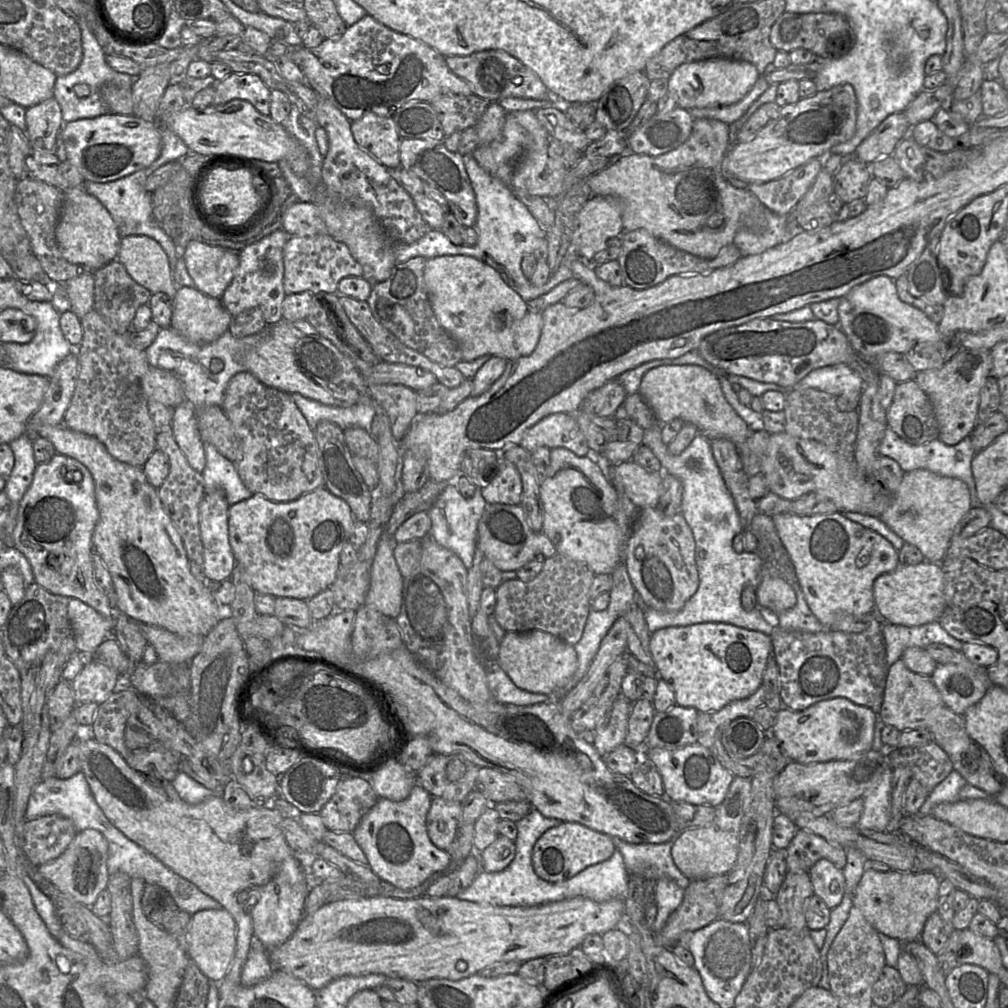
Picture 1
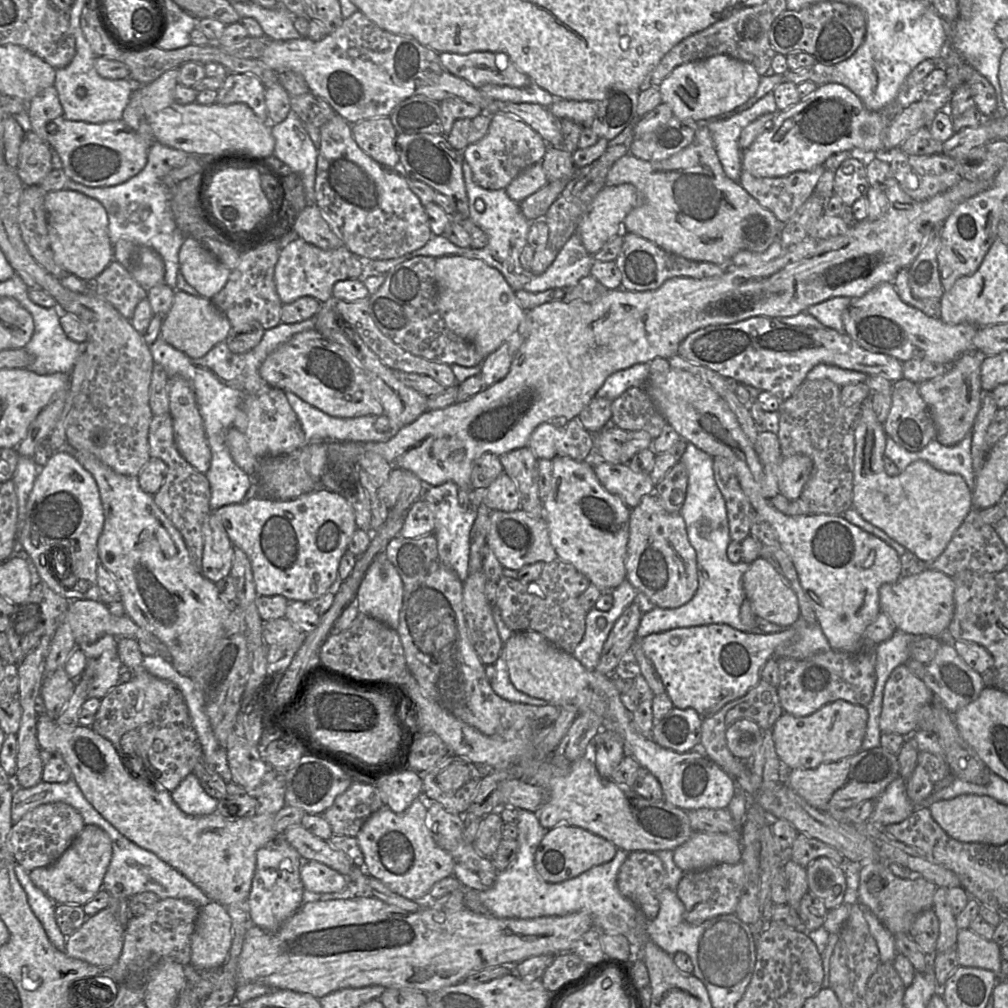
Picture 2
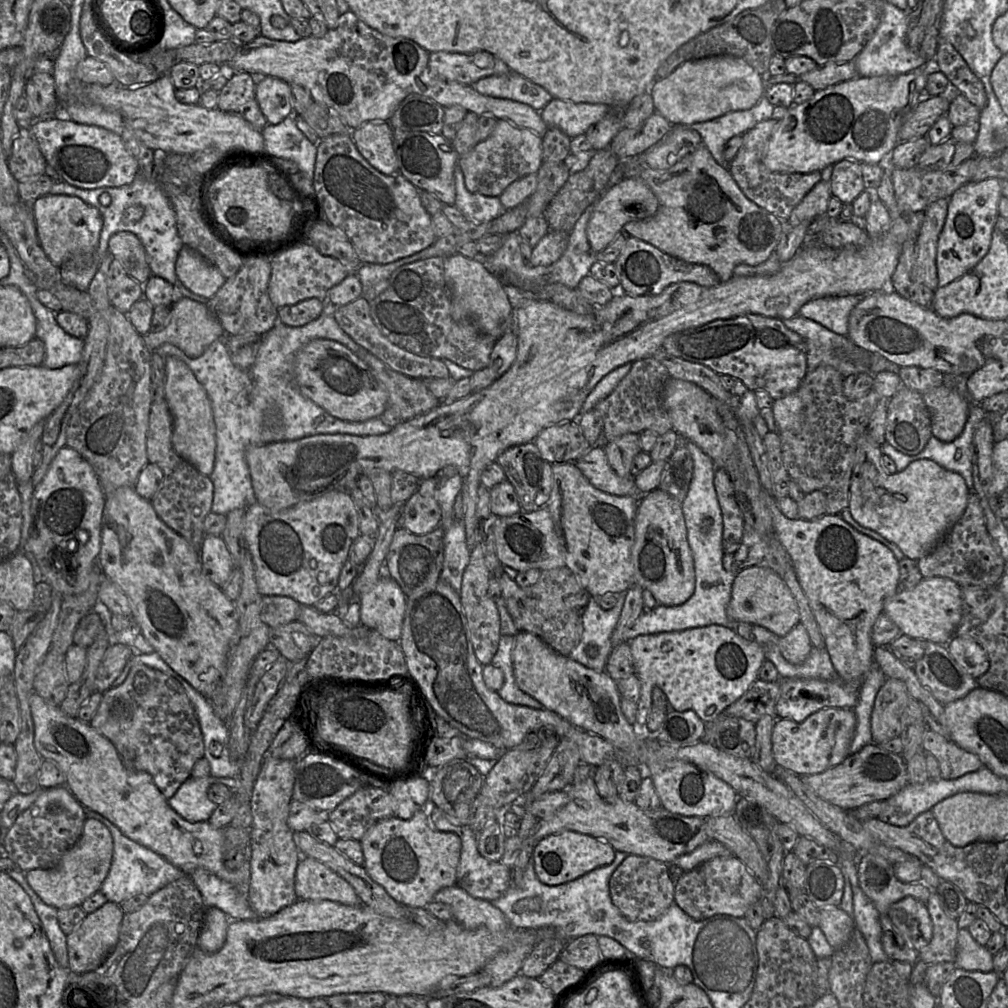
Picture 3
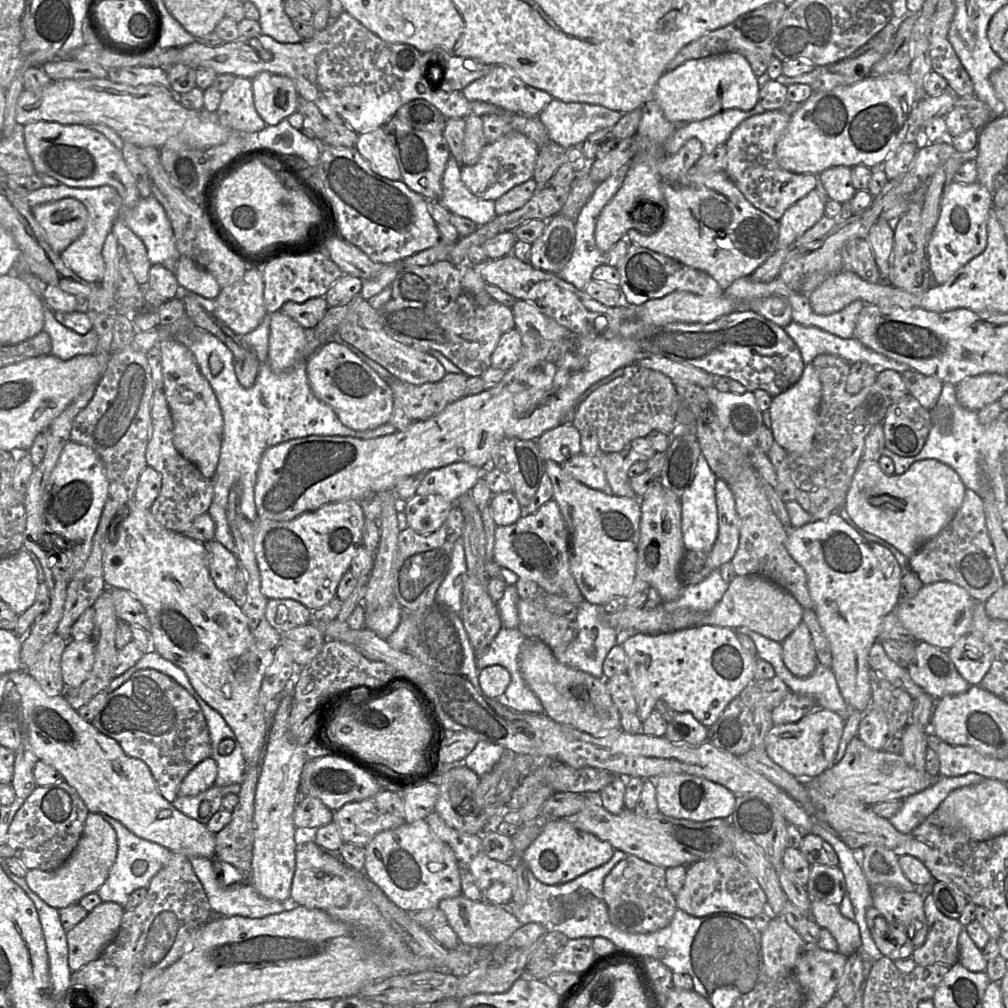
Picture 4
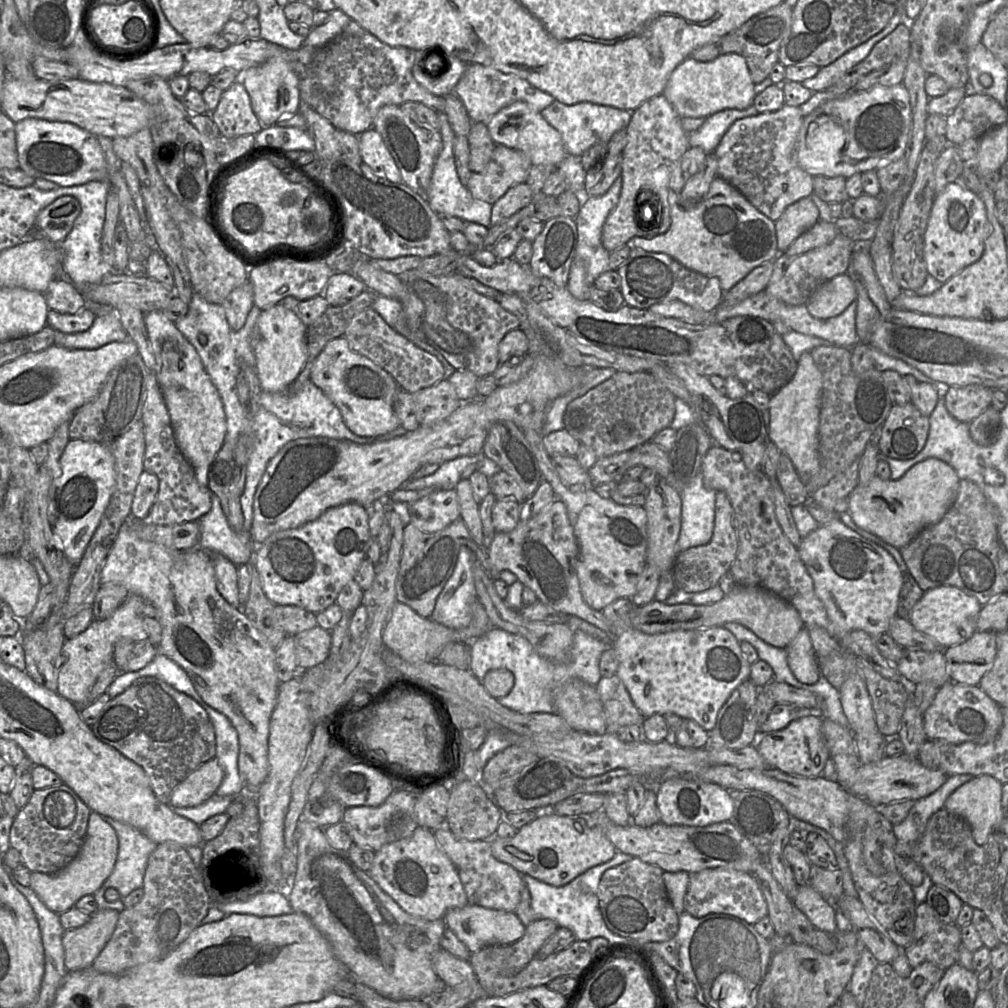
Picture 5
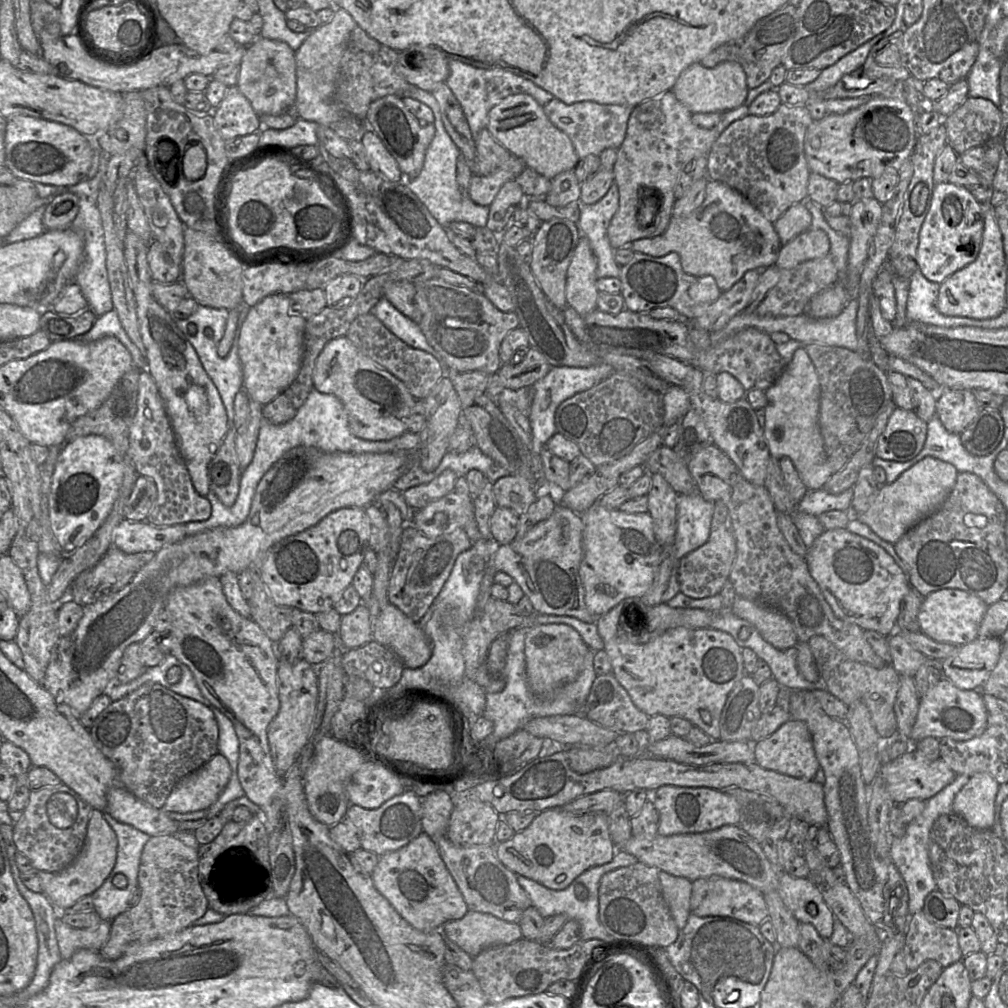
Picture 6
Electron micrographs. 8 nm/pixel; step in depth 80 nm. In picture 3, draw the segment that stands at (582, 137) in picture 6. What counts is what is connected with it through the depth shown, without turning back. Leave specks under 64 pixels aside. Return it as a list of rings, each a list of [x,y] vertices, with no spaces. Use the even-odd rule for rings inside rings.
[[[553,98],[540,115],[549,128],[557,128],[571,139],[585,134],[588,128],[598,122],[606,113],[604,104],[572,102]]]

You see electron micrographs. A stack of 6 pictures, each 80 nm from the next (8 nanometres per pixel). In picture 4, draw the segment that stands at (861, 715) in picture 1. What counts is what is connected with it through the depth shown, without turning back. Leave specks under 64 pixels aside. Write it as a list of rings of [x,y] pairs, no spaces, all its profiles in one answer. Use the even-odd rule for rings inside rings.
[[[817,708],[798,722],[774,725],[765,736],[764,751],[775,764],[794,777],[814,779],[833,765],[844,724],[844,719],[837,713]]]

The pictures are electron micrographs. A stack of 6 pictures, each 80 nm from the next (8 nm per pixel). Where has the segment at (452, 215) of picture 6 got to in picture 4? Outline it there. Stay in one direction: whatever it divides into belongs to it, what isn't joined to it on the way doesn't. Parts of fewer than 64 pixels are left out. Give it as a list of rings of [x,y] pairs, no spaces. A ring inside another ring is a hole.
[[[451,156],[442,176],[439,201],[450,213],[469,218],[478,226],[485,225],[496,216],[495,201],[484,200],[472,194],[461,179],[460,168]]]

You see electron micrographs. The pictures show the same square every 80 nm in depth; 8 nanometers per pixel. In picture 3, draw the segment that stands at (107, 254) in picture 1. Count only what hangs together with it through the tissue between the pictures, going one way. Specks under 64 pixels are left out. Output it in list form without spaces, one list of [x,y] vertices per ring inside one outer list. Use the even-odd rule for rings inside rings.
[[[46,194],[32,203],[40,244],[56,265],[72,256],[92,256],[99,243],[103,218],[99,210],[76,196]]]

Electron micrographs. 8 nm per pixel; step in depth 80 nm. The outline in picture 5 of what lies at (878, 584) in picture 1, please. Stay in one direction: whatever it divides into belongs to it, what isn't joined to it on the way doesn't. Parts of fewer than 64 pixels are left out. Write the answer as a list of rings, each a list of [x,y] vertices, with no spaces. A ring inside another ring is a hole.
[[[944,585],[925,591],[914,605],[909,621],[915,629],[934,639],[943,650],[970,639],[977,631],[982,605],[974,597],[958,587]]]

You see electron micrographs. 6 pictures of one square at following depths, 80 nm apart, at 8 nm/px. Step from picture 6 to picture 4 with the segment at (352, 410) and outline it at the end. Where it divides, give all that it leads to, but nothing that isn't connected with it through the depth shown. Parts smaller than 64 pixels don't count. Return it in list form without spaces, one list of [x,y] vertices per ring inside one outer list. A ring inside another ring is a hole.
[[[328,341],[309,356],[305,363],[311,390],[335,411],[345,426],[363,431],[389,423],[393,411],[390,385],[348,345]]]

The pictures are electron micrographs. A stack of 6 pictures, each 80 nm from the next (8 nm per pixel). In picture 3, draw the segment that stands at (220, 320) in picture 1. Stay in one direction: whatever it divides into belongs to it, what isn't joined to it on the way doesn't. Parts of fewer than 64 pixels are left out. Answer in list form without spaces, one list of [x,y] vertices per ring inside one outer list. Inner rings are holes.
[[[177,297],[171,306],[171,313],[167,325],[160,331],[149,331],[143,337],[146,346],[151,351],[155,351],[163,344],[170,343],[180,348],[189,357],[197,358],[215,340],[222,339],[225,334],[226,332],[222,324],[212,313],[208,305],[187,297]]]

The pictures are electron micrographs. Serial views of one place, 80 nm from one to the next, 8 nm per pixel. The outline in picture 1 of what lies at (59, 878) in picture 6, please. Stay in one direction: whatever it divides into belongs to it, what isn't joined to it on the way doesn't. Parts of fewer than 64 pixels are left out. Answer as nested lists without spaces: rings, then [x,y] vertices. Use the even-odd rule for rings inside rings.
[[[86,829],[76,834],[59,857],[38,866],[37,871],[59,890],[70,895],[77,902],[91,907],[98,895],[107,888],[109,878],[107,857],[108,842],[105,837],[95,829]]]

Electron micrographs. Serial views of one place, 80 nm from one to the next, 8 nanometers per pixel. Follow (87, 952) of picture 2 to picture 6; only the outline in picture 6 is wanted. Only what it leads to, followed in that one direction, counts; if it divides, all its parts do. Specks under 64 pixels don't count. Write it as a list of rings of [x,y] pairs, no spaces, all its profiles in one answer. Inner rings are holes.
[[[60,915],[55,921],[55,933],[62,959],[69,959],[78,950],[100,951],[111,932],[112,923],[101,921],[88,929],[75,929],[66,925]]]

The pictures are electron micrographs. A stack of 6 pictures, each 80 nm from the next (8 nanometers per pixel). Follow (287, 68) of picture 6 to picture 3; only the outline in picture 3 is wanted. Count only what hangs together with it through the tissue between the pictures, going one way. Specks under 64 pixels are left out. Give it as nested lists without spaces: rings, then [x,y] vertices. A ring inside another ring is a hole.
[[[276,77],[257,78],[256,100],[268,124],[278,125],[292,114],[290,84]]]

